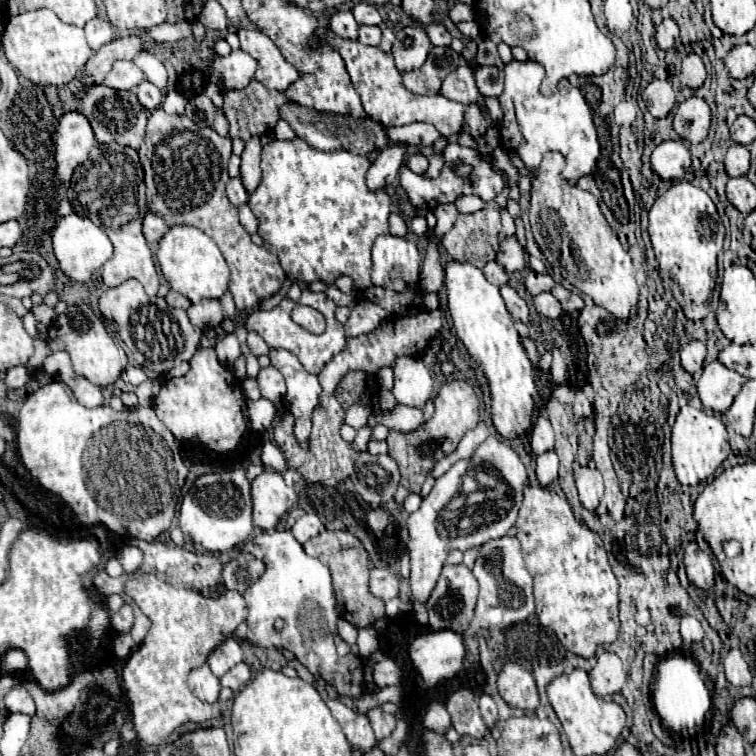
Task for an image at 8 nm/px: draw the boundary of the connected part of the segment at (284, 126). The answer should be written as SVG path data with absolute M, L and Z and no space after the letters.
M279 119L277 125L275 125L275 129L273 129L273 135L275 135L275 139L293 139L295 131L289 127L287 121Z

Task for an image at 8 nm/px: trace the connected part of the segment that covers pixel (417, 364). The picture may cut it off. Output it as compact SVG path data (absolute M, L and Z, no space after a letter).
M401 357L395 361L393 373L395 387L391 393L397 403L423 409L433 393L433 379L423 361L417 357Z

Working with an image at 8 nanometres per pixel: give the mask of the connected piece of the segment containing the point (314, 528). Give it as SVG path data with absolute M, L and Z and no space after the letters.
M305 513L295 521L295 525L291 527L291 533L299 543L305 543L309 537L317 535L321 531L321 527L323 525L315 513Z

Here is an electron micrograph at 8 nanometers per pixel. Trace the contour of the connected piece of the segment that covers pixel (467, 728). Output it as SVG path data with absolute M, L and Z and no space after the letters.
M461 687L451 693L445 707L451 715L451 725L459 735L469 735L475 739L481 739L485 735L485 723L479 713L477 695L471 689Z

